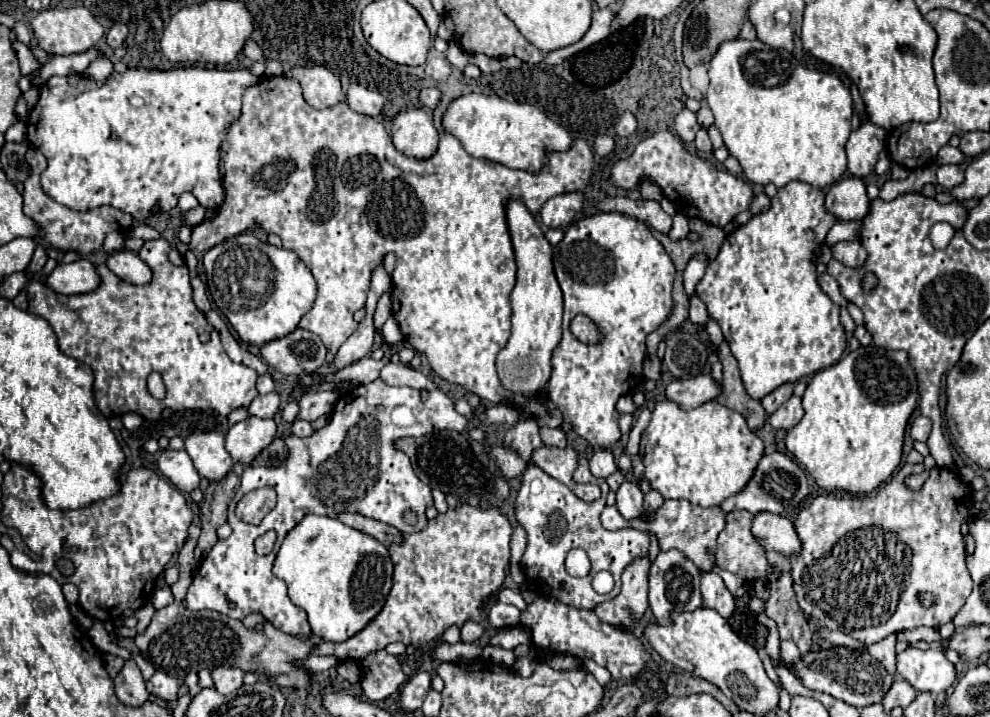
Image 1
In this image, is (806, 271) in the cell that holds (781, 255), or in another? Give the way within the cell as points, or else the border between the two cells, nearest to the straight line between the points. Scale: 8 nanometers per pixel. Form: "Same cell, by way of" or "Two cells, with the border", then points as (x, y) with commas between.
Same cell, by way of (776, 267)

